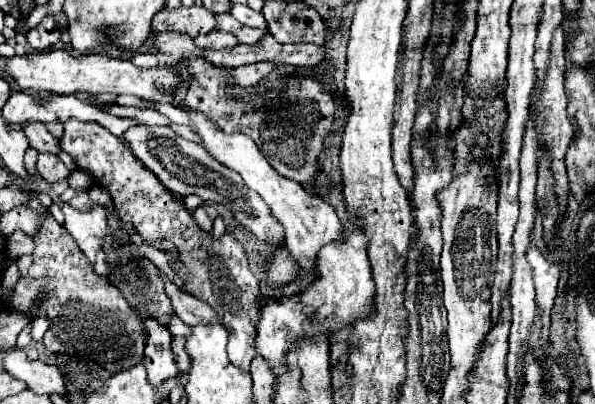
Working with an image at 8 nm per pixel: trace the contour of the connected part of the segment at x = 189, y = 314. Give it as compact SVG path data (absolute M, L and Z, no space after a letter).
M157 270L157 278L163 282L165 294L167 294L169 300L171 300L171 306L173 306L175 314L177 314L185 324L193 326L193 324L199 324L201 320L219 322L217 314L213 312L211 306L207 306L207 304L201 302L201 300L193 300L193 296L181 292L181 290L163 274L163 270Z

